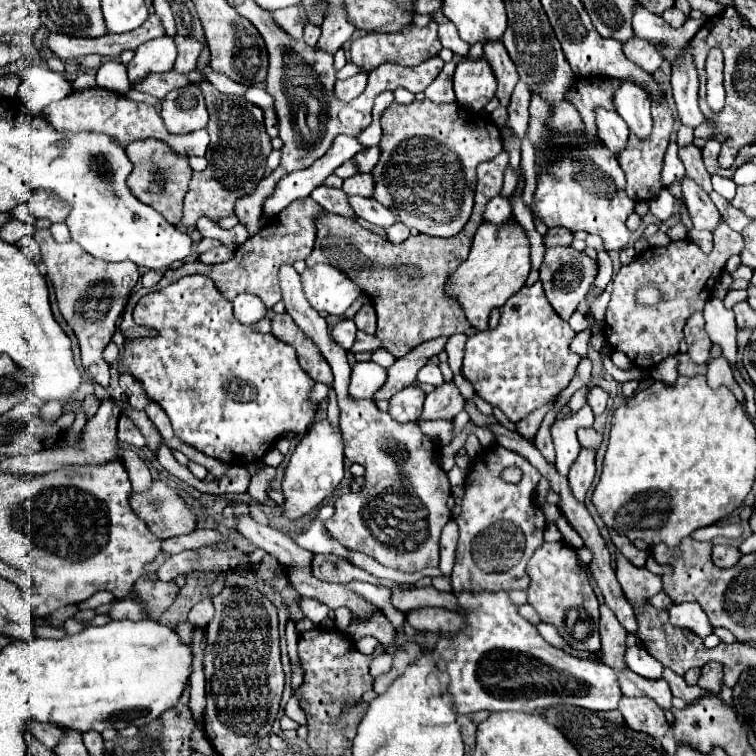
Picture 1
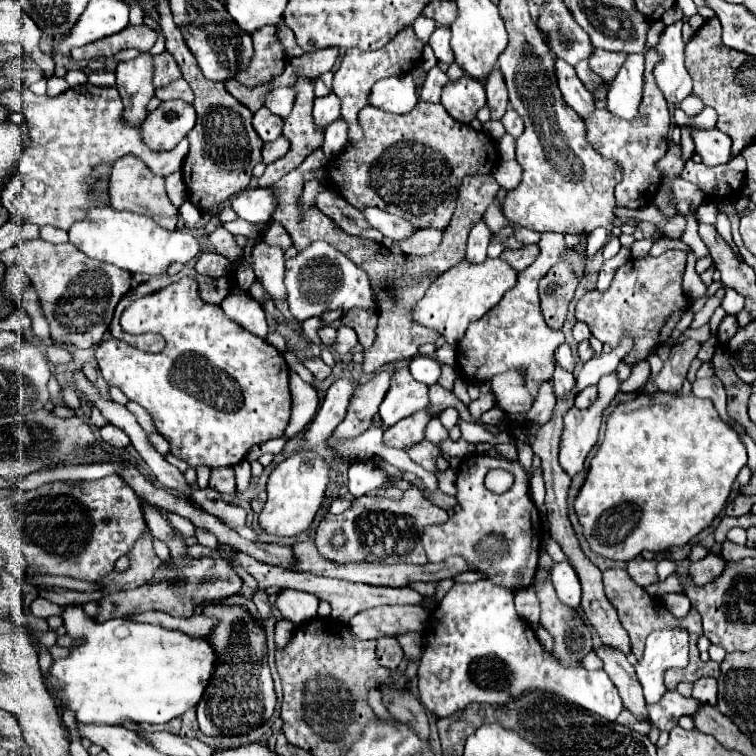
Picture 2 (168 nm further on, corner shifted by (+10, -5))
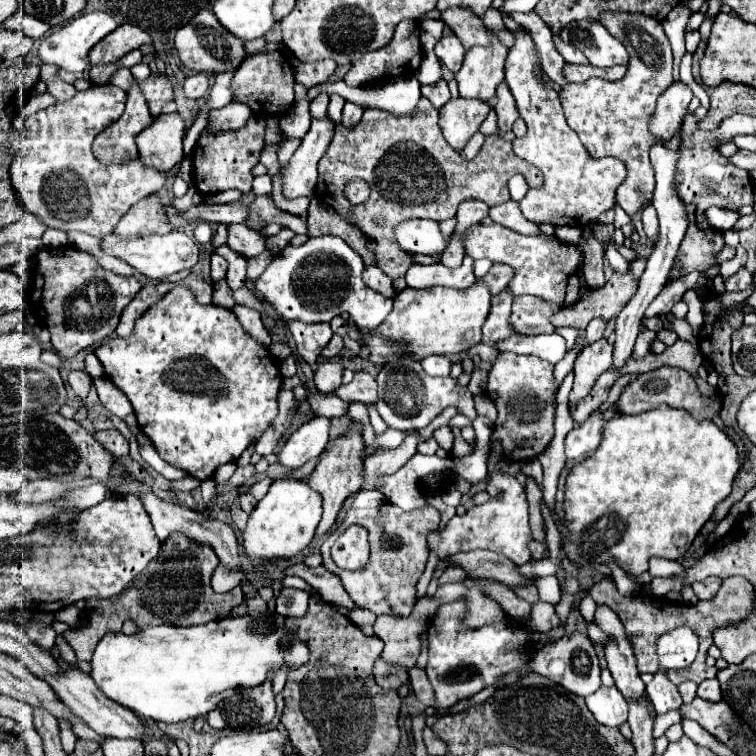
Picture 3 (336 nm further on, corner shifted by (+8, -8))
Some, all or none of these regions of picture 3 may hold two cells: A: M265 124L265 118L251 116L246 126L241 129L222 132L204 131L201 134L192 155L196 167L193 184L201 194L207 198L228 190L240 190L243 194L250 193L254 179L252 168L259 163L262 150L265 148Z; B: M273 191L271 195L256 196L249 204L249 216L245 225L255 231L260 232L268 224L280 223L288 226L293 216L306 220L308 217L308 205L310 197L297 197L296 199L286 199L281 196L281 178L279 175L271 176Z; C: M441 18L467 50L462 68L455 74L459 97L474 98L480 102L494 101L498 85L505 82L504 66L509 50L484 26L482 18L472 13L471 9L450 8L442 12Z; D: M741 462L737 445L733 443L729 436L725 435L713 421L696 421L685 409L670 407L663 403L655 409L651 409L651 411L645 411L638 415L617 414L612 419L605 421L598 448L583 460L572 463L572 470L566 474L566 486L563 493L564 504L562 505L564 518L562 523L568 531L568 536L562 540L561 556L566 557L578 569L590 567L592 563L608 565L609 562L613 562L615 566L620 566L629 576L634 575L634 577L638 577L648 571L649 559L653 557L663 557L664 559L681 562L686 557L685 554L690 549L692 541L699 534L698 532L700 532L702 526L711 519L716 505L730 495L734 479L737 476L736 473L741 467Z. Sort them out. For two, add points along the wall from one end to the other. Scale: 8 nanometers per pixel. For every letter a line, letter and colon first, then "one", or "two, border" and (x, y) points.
A: one
B: two, border (271, 195), (274, 205), (290, 217)
C: two, border (488, 29), (486, 32), (490, 43), (486, 46), (475, 45), (467, 50)
D: one

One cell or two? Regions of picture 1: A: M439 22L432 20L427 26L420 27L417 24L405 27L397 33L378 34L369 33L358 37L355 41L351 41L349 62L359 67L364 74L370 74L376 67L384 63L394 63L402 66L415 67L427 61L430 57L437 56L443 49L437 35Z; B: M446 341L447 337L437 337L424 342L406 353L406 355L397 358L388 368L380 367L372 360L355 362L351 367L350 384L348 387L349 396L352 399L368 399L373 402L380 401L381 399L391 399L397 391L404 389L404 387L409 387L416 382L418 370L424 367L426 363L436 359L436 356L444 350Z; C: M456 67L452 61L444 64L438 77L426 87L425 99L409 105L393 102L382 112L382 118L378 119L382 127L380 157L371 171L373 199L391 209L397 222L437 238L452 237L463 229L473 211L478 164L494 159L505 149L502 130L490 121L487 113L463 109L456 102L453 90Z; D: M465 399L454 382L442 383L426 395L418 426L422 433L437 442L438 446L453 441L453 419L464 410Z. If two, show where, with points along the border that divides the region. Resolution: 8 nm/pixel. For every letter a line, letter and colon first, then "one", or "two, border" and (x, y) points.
A: one
B: two, border (386, 368), (386, 379), (375, 391), (371, 400)
C: two, border (426, 98), (436, 103), (455, 102)
D: two, border (452, 420), (430, 419), (418, 422)

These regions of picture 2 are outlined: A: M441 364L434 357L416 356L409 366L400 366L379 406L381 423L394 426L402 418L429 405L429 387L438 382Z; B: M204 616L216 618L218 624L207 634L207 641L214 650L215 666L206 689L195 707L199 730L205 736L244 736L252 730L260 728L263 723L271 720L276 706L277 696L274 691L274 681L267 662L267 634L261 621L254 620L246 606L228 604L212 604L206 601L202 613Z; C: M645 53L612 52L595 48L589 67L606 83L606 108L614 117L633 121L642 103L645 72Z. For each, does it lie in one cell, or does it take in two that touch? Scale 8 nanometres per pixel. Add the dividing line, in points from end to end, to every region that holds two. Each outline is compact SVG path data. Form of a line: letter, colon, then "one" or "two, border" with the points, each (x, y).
A: two, border (409, 366), (408, 369), (413, 378), (428, 387)
B: one
C: two, border (629, 53), (613, 79), (606, 84)

